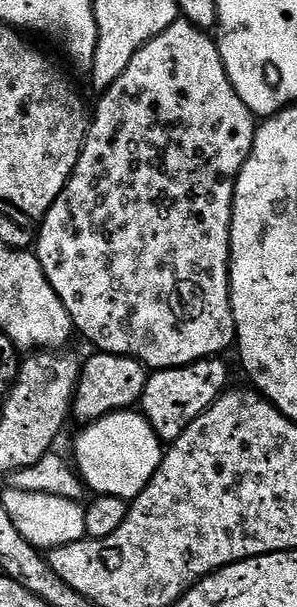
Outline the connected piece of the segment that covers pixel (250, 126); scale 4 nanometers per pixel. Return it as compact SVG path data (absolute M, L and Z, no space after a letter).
M186 20L174 22L169 28L165 28L165 32L161 32L153 40L146 42L137 52L137 56L133 56L133 60L129 60L129 68L125 68L125 72L121 72L121 76L108 90L102 91L100 98L103 99L100 100L99 107L96 110L94 107L93 117L90 119L87 128L87 139L83 145L81 156L77 160L77 168L71 173L71 179L65 184L61 196L57 196L57 200L51 205L49 212L42 218L41 225L38 227L37 253L41 268L45 272L49 284L53 284L53 292L57 292L61 304L65 304L65 308L71 317L72 327L78 333L80 330L95 345L94 349L96 351L104 354L125 354L129 358L136 358L137 361L143 363L144 366L152 371L188 366L194 362L200 362L203 358L226 355L226 350L230 346L232 349L237 342L235 337L235 317L231 311L231 213L235 203L235 180L242 172L244 164L247 163L247 157L250 156L253 148L253 140L257 129L256 115L252 114L250 108L244 104L241 96L237 96L237 92L225 72L225 64L221 60L218 41L208 31L198 30L192 22Z

